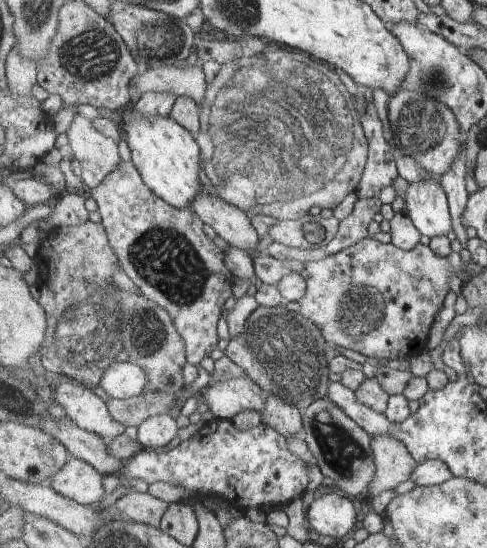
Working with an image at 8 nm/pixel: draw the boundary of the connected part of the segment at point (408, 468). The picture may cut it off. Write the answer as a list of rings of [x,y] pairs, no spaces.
[[[372,434],[370,438],[372,438],[376,474],[374,480],[370,482],[368,493],[373,497],[410,480],[419,464],[406,448],[406,444],[400,442],[396,436]]]

